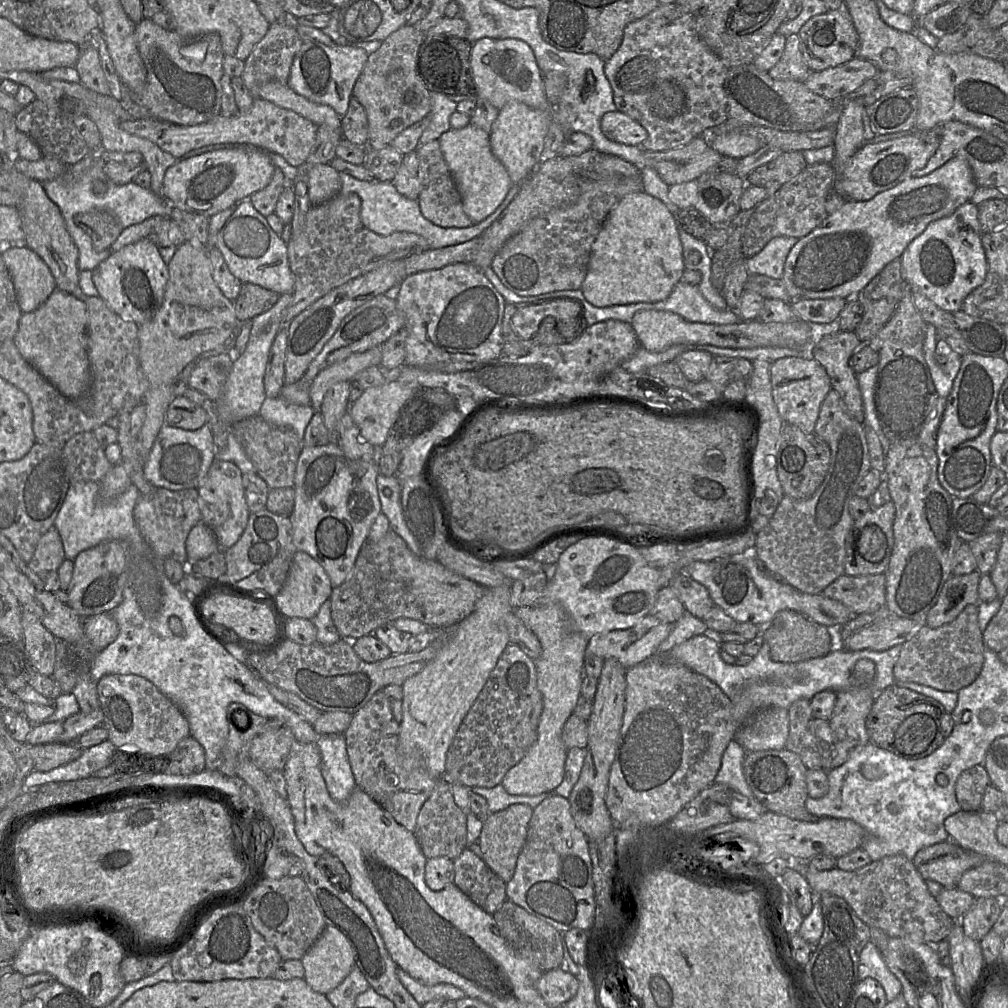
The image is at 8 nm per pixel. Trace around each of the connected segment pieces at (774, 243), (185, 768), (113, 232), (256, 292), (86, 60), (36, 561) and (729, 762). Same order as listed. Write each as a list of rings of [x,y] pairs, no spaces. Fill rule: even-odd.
[[[788,236],[772,238],[759,253],[746,258],[748,273],[782,279],[786,258],[797,241]]]
[[[193,737],[181,740],[169,754],[169,766],[165,773],[172,775],[194,775],[206,769],[206,755],[203,747]]]
[[[106,209],[78,213],[74,216],[74,222],[91,237],[97,251],[109,248],[124,229],[119,219]]]
[[[242,283],[240,292],[234,301],[235,314],[240,322],[268,311],[279,299],[274,291],[262,288],[253,283]]]
[[[91,44],[80,47],[80,55],[75,68],[79,74],[79,82],[87,88],[102,95],[111,94],[99,60],[99,53]]]
[[[55,526],[50,527],[39,539],[28,567],[36,574],[58,571],[65,559],[61,538]]]
[[[732,739],[723,753],[721,766],[714,782],[727,785],[732,791],[748,798],[755,798],[743,773],[745,756],[745,749]]]

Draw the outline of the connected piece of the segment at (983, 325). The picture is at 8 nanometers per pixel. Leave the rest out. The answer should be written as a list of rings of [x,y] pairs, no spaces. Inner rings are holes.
[[[961,310],[953,313],[953,316],[971,353],[991,357],[1003,356],[1006,348],[1003,325],[970,316]]]

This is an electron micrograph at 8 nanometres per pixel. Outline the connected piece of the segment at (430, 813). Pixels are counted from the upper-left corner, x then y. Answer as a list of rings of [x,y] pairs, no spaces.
[[[446,779],[437,780],[433,792],[421,807],[414,835],[426,859],[447,857],[454,860],[467,847],[467,814],[455,803],[451,784]]]

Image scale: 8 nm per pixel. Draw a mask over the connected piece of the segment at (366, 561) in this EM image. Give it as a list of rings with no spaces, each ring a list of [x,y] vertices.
[[[389,529],[377,542],[365,540],[350,575],[339,586],[333,587],[329,597],[331,618],[341,637],[354,639],[373,635],[379,626],[401,617],[418,620],[431,629],[442,629],[467,617],[474,610],[483,591],[482,586],[449,570],[436,559],[429,560],[415,555],[403,538]]]

